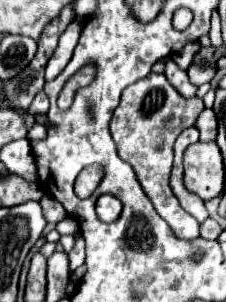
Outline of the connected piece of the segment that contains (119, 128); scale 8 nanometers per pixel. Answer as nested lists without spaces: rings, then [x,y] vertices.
[[[150,73],[150,77],[138,79],[136,83],[128,85],[122,92],[120,107],[115,109],[110,121],[110,131],[116,144],[119,157],[130,163],[136,171],[136,177],[150,197],[158,215],[172,227],[172,233],[178,239],[192,241],[200,237],[200,225],[194,217],[190,217],[174,197],[168,179],[172,171],[172,147],[176,137],[186,129],[192,127],[198,115],[202,113],[204,103],[200,97],[184,99],[166,79],[164,73]]]

